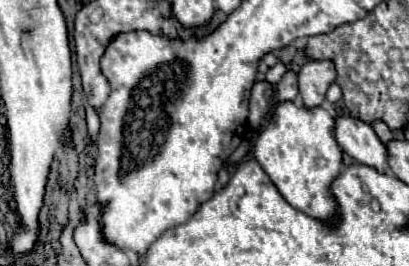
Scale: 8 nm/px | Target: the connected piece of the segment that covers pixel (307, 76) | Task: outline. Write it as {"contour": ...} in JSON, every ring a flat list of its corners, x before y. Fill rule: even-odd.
{"contour":[[310,60,298,72,298,86,306,108,316,108,324,102,326,90,336,80,334,64,328,60]]}

